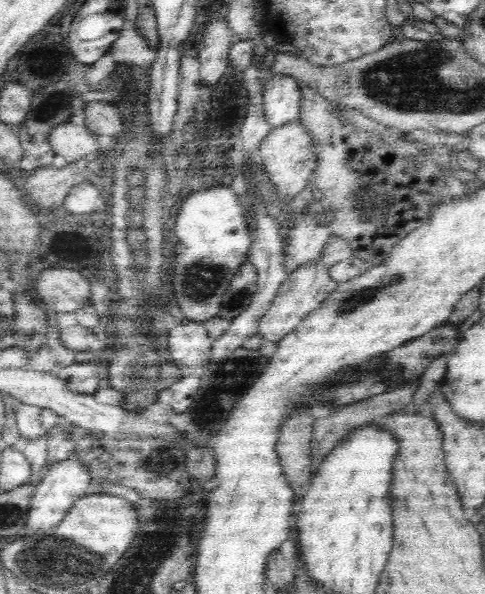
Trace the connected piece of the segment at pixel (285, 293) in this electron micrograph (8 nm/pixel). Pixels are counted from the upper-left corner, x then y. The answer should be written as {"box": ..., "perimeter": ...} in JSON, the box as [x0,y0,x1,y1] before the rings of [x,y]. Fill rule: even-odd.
{"box":[257,235,353,342],"perimeter":[[[331,235],[322,249],[322,258],[310,264],[300,266],[282,283],[269,309],[264,313],[258,325],[257,334],[264,342],[282,341],[290,335],[315,308],[337,287],[337,282],[330,277],[330,270],[340,262],[353,257],[353,248],[350,243],[336,235]]]}

